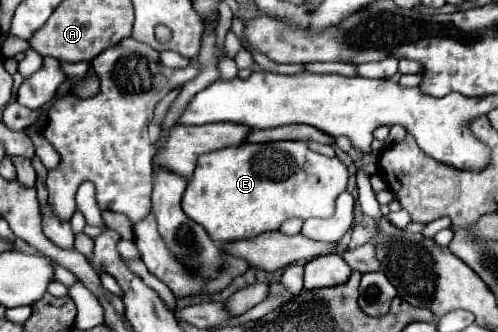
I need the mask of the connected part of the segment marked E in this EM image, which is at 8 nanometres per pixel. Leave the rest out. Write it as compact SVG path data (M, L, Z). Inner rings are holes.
M300 141L242 143L206 153L188 181L181 206L184 213L202 225L216 243L256 237L266 231L278 231L286 219L326 219L334 215L334 199L346 191L348 169L338 157L318 155ZM226 205L292 205L292 209L232 209Z

